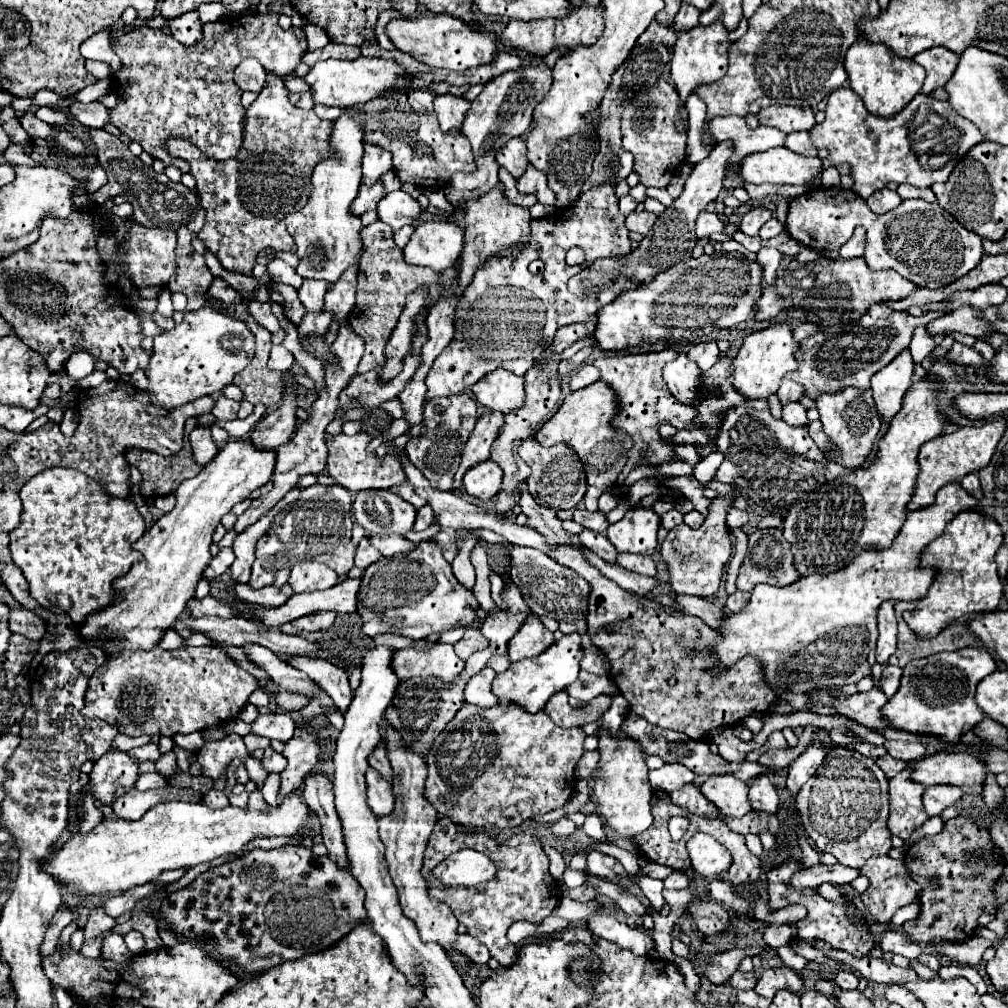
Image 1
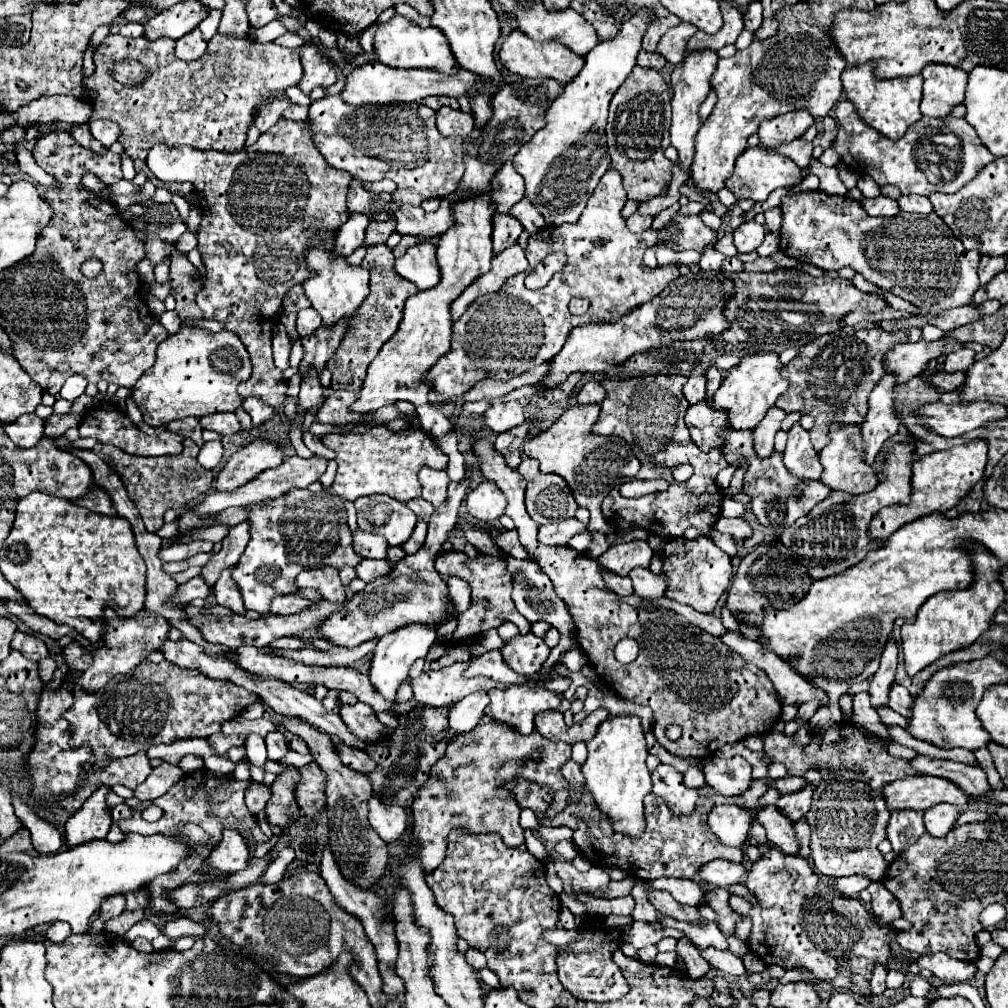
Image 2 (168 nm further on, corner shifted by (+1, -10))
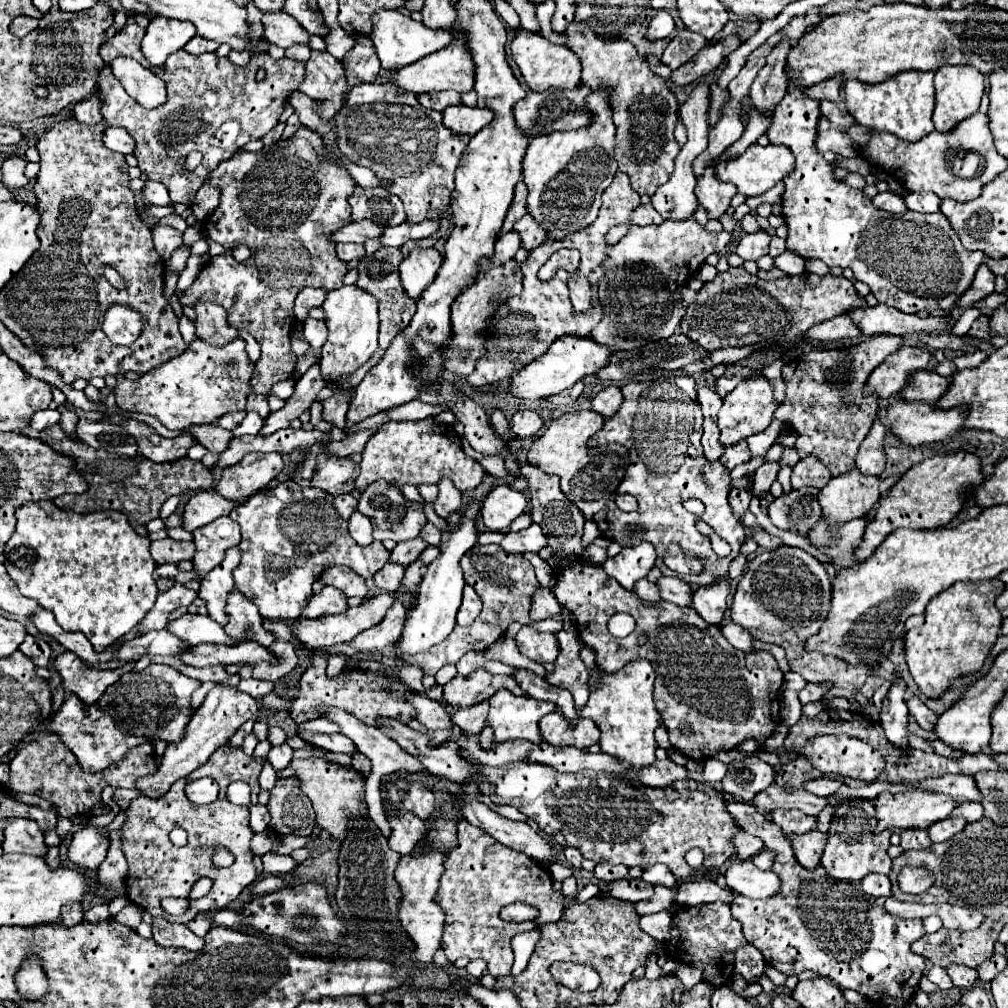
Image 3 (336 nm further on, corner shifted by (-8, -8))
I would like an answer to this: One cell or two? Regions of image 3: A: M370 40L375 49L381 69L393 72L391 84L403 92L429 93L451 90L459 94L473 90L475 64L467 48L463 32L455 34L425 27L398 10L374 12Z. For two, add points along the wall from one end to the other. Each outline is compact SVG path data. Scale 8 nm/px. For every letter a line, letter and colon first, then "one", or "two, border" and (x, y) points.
A: two, border (454, 34), (453, 39), (443, 48), (411, 64), (406, 64), (393, 72)

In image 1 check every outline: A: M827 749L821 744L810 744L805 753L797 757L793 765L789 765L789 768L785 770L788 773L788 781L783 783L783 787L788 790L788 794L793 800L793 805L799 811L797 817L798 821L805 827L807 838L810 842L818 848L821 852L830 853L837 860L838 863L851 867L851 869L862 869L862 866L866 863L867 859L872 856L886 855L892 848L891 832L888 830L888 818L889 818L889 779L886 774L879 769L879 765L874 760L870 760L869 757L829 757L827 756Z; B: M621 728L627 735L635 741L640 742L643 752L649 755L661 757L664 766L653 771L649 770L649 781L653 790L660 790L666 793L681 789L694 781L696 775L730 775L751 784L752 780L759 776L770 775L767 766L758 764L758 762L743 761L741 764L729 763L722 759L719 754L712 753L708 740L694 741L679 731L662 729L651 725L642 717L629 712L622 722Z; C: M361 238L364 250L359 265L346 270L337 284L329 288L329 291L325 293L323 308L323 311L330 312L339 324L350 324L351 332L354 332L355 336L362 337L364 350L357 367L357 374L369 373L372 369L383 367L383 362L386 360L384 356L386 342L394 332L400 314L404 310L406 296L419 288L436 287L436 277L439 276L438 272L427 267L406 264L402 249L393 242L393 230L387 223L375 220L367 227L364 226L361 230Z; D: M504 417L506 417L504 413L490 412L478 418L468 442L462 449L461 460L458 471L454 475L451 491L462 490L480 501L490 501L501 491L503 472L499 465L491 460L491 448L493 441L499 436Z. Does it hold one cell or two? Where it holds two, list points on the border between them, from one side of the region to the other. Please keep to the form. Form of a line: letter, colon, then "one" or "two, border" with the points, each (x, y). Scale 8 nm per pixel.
A: two, border (826, 755), (822, 764), (792, 799)
B: two, border (664, 764), (666, 762), (683, 764), (695, 775)
C: two, border (356, 267), (356, 292), (354, 303), (346, 322)
D: two, border (490, 460), (484, 460), (476, 464), (464, 474), (462, 489)

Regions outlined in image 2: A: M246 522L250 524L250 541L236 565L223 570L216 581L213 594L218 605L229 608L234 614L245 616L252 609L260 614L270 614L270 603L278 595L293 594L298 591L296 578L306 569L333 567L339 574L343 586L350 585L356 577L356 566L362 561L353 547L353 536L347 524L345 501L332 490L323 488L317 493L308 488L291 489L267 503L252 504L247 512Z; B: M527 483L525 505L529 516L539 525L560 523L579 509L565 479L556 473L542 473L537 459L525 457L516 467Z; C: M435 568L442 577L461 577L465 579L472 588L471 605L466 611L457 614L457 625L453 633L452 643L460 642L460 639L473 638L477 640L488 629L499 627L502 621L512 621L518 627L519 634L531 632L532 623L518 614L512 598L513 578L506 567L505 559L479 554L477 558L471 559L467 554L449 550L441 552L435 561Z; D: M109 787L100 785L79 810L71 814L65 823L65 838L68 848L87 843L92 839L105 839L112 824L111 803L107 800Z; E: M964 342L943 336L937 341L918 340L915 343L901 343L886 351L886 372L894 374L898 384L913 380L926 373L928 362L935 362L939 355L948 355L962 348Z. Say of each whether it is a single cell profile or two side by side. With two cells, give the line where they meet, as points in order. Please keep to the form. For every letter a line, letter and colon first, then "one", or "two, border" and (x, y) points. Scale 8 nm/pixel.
A: two, border (236, 565), (232, 571), (232, 579), (241, 593), (246, 609)
B: one
C: one
D: one
E: one

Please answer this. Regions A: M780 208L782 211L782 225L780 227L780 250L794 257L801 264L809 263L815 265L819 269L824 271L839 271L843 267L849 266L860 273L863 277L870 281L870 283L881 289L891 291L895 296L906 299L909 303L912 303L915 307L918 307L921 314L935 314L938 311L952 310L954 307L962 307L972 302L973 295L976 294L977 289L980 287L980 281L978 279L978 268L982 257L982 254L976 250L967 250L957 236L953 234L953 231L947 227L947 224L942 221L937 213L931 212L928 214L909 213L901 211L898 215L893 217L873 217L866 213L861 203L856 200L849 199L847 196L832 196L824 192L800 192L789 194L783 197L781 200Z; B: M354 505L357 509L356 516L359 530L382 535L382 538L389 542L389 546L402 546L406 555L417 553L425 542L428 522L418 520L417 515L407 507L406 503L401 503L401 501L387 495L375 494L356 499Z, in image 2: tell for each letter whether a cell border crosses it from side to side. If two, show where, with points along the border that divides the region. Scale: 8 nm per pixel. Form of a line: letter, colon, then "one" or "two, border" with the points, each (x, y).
A: one
B: two, border (418, 520), (411, 533), (402, 546)

